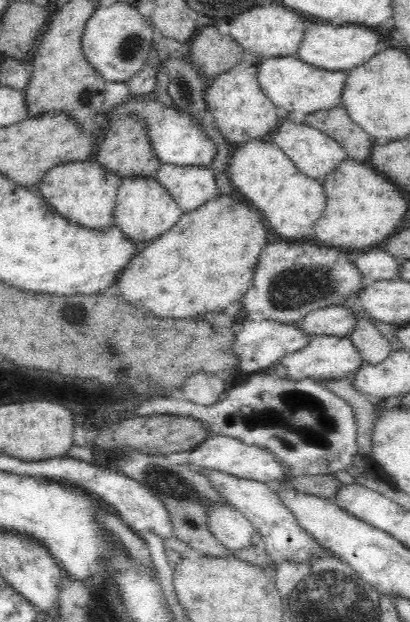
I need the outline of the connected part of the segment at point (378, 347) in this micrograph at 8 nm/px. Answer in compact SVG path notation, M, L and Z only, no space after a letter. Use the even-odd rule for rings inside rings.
M359 318L355 322L354 330L348 338L367 364L377 365L393 351L389 340L377 330L376 325L364 318Z

